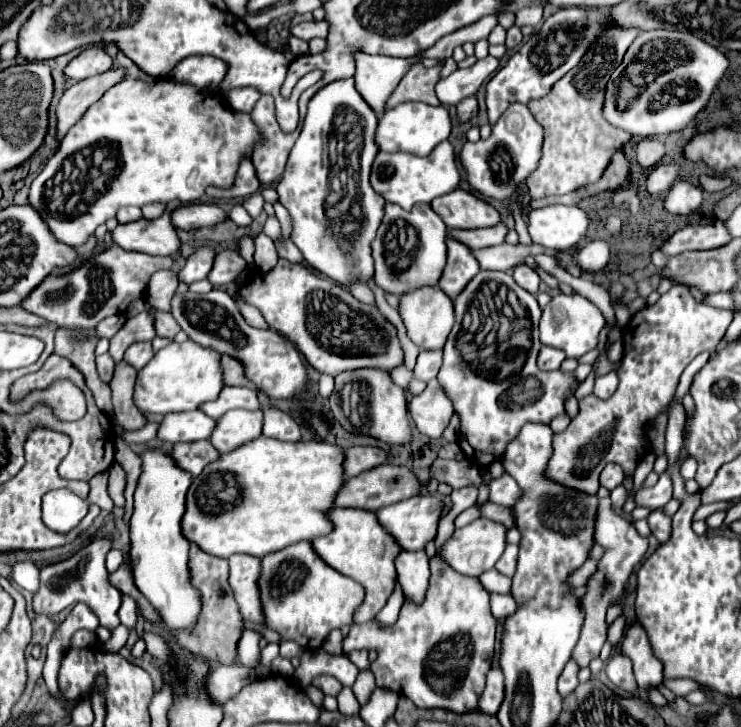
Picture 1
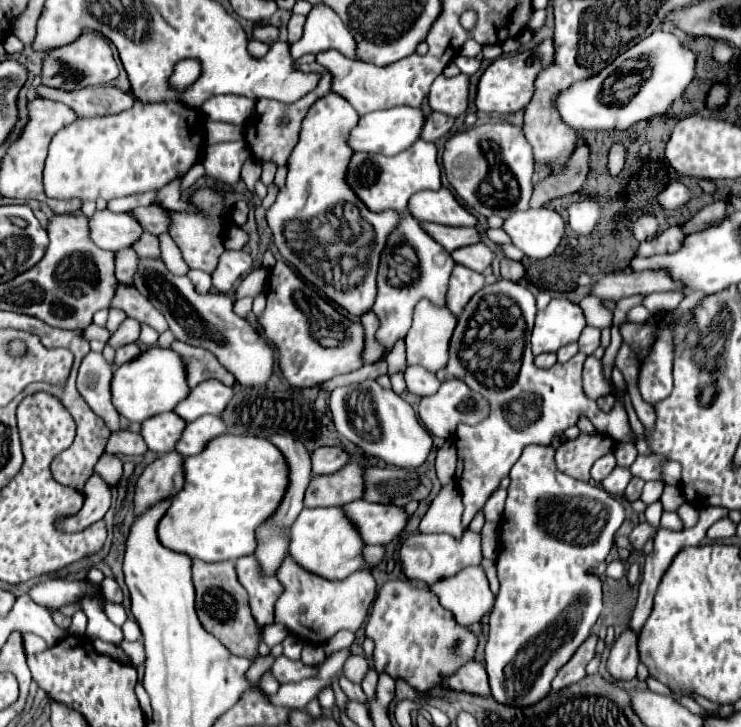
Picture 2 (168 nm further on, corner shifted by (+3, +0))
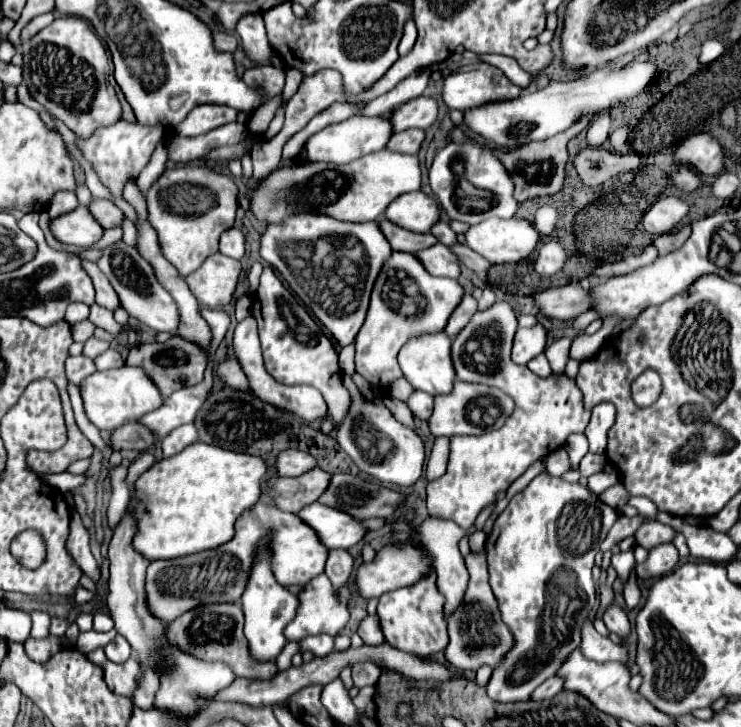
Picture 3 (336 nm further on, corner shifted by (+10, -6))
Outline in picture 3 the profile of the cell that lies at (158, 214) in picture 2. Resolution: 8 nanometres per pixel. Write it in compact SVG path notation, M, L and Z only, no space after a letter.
M93 199L93 203L89 205L89 211L95 215L95 219L99 219L99 223L105 227L105 229L111 229L111 227L121 227L123 225L123 211L113 203L113 201L107 201L107 199Z

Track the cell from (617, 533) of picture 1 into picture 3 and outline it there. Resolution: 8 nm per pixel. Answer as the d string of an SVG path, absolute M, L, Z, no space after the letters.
M649 521L649 523L645 523L637 529L635 539L637 539L637 545L641 545L645 549L651 549L651 547L655 547L655 543L671 541L673 539L673 529L659 523L659 521Z

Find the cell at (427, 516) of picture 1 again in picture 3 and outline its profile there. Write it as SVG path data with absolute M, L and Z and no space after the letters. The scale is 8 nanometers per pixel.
M313 503L297 515L305 519L305 523L309 523L317 535L321 535L321 541L329 549L351 549L367 535L365 523L361 519L347 515L337 507Z

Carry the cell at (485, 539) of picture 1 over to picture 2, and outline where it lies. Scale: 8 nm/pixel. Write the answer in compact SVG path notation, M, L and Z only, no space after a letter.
M466 529L466 533L462 535L460 541L456 541L454 537L448 535L424 535L424 533L416 533L410 535L400 549L400 569L408 579L414 581L424 581L426 585L434 585L436 581L444 579L444 577L452 577L456 575L460 569L468 567L468 565L480 565L482 561L482 549L480 549L480 535Z

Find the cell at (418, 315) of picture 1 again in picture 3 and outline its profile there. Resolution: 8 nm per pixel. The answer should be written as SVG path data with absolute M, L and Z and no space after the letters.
M437 331L437 333L429 333L429 335L425 333L425 335L411 337L409 343L405 343L405 347L399 351L399 365L401 365L405 379L415 389L427 391L429 395L437 395L437 393L451 391L453 381L455 381L449 353L451 353L451 339L445 331Z

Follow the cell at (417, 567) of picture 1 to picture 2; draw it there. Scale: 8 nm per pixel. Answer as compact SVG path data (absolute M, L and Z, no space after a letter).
M364 545L362 549L362 557L368 565L378 565L384 561L384 547L380 545Z

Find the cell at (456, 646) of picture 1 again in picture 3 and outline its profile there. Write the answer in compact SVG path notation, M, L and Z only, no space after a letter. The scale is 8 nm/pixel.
M377 613L365 617L361 621L359 629L357 629L357 633L359 633L359 637L363 639L365 645L381 645L381 643L385 643L385 635L381 631L381 623L379 623L377 617L379 617Z

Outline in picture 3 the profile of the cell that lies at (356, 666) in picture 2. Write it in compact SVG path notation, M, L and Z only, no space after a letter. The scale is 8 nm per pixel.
M355 663L351 665L351 673L353 673L353 683L357 689L365 687L365 685L375 685L381 669L375 663Z

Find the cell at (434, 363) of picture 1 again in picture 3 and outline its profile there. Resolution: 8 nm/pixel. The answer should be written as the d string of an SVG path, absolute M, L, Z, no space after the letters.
M413 391L411 397L407 399L407 405L413 411L413 415L417 415L421 419L429 419L429 415L433 411L433 397L427 395L425 391Z

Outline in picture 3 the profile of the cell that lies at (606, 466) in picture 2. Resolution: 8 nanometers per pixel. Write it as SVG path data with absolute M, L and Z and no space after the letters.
M587 453L581 463L579 463L579 473L581 477L591 477L595 473L601 473L607 465L607 457L605 455L595 455L595 453Z

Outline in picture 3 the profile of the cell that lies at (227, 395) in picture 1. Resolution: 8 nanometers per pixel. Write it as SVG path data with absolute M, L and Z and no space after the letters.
M211 353L207 371L201 383L175 391L171 397L165 399L165 403L157 411L151 411L139 423L145 423L157 435L157 439L163 439L169 431L177 429L179 425L193 423L199 409L203 407L203 403L207 401L213 389L215 369L217 369L217 353Z

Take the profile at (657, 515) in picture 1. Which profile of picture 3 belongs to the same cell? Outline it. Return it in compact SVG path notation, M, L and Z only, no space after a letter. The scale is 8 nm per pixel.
M659 543L657 547L649 549L647 559L637 565L637 575L641 579L655 579L675 569L677 563L679 563L677 547L673 543Z

